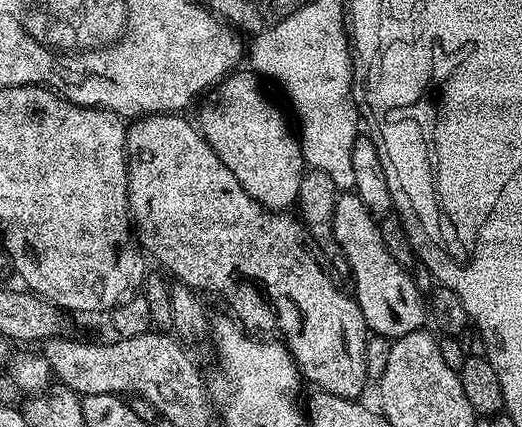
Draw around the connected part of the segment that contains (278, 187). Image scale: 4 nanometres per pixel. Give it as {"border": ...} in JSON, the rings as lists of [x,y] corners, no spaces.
{"border":[[[231,72],[217,87],[218,95],[202,106],[196,125],[204,140],[220,156],[224,168],[240,180],[240,188],[248,192],[266,210],[286,212],[297,203],[300,180],[304,173],[302,143],[295,131],[286,123],[282,110],[266,99],[258,87],[257,73]]]}

